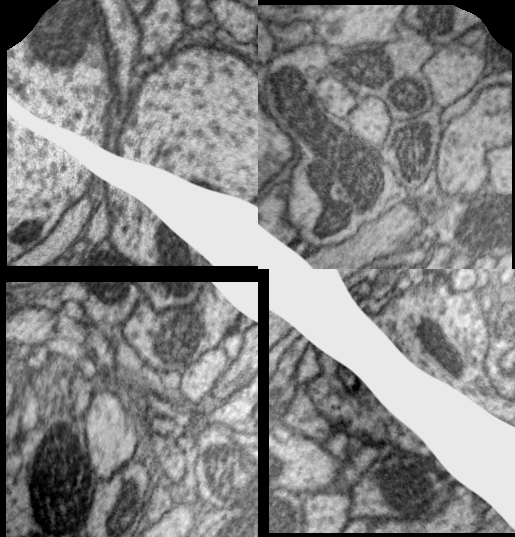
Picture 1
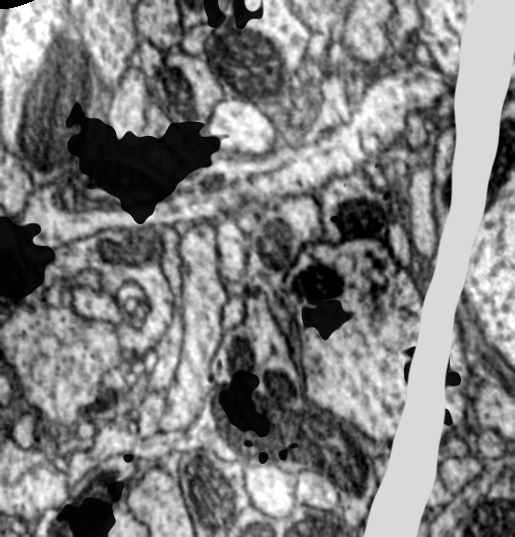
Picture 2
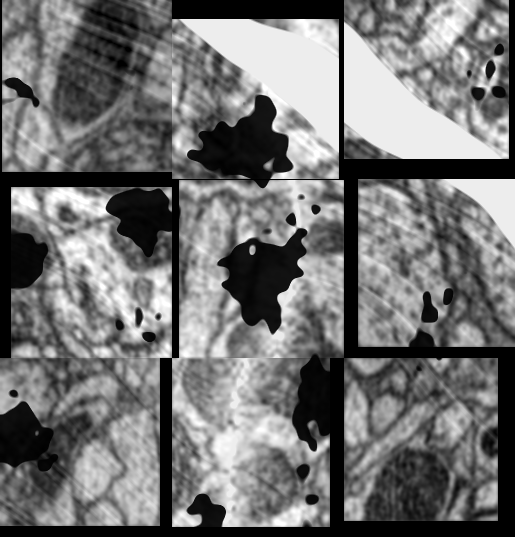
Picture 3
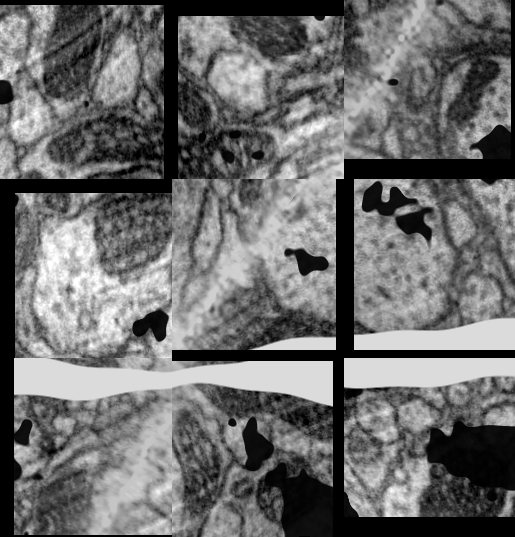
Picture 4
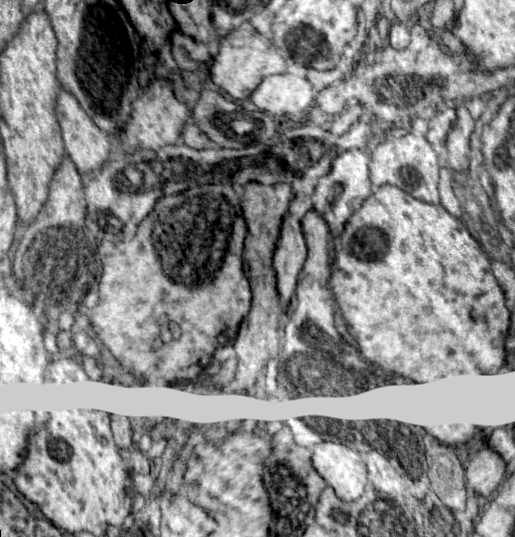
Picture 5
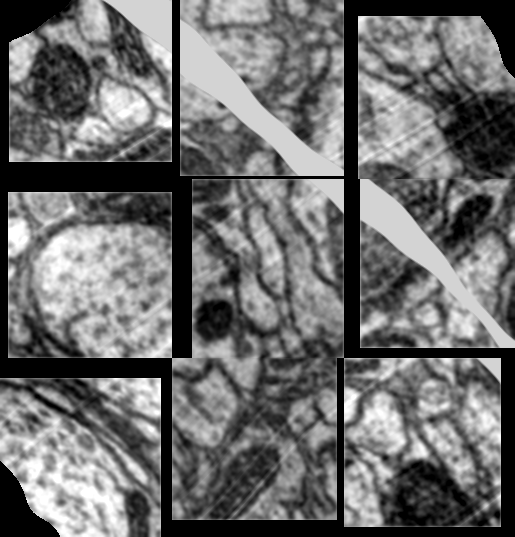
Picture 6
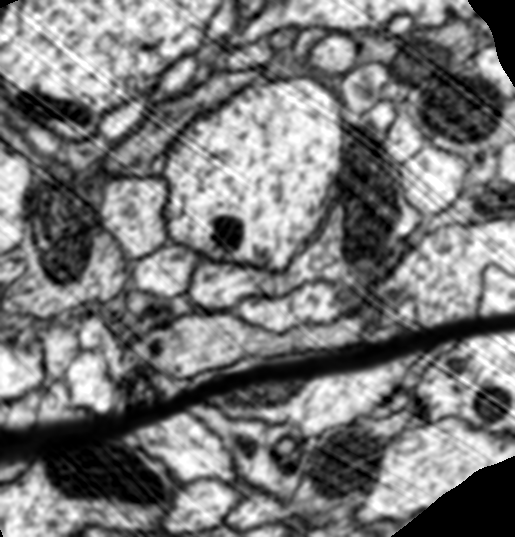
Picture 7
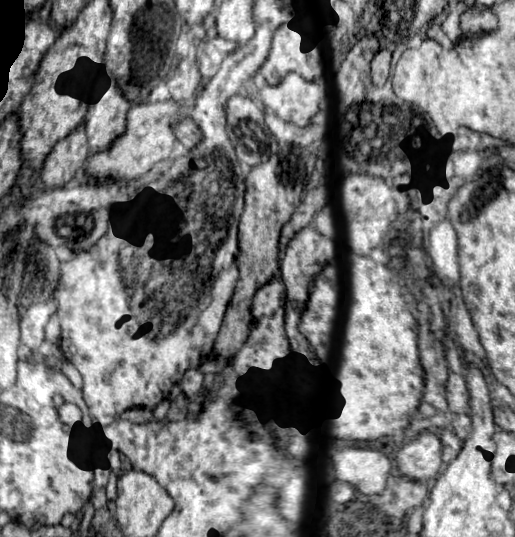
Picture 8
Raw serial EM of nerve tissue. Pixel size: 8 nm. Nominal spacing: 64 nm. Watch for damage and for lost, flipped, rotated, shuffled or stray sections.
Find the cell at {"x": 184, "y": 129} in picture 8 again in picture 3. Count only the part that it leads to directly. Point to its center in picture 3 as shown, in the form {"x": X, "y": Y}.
{"x": 183, "y": 140}

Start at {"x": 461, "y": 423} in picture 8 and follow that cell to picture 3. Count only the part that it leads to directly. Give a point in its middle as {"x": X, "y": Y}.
{"x": 424, "y": 383}

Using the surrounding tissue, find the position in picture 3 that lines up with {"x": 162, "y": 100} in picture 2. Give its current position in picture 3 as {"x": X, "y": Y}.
{"x": 208, "y": 74}

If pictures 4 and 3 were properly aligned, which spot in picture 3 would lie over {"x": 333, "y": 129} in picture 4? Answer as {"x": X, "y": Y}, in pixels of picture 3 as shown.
{"x": 390, "y": 51}

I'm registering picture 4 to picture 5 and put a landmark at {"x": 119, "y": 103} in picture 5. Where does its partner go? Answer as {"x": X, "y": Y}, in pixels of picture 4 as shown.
{"x": 80, "y": 71}

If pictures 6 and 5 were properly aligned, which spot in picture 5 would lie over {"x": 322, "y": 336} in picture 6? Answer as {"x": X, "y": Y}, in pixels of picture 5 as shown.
{"x": 277, "y": 174}

